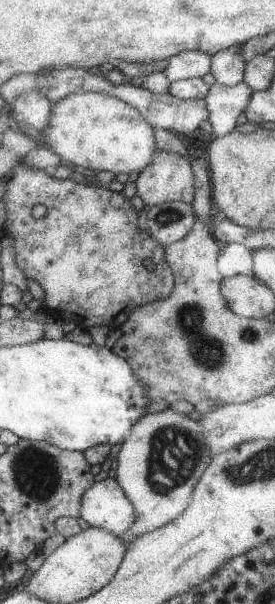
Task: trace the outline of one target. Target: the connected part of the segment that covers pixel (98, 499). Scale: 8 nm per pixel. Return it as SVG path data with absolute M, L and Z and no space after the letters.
M115 477L93 482L82 494L78 516L89 527L104 529L112 535L124 533L136 519L133 504Z

